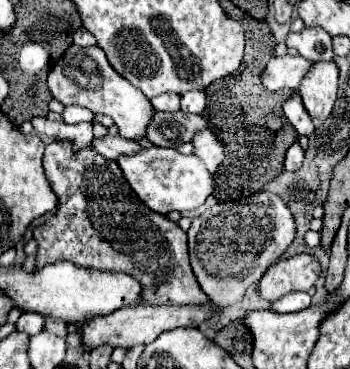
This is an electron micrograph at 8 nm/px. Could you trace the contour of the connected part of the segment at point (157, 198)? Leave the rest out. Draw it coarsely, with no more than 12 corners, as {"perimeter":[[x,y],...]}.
{"perimeter":[[144,147],[116,163],[162,215],[198,209],[214,189],[196,155]]}

